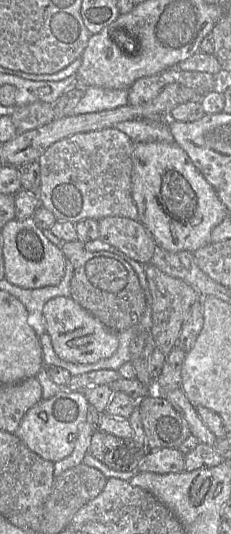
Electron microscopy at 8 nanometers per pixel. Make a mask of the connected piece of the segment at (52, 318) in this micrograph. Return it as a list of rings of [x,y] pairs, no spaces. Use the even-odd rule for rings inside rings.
[[[61,296],[48,300],[43,306],[42,314],[53,349],[66,362],[94,364],[111,357],[118,348],[118,333],[108,329],[70,297]]]

